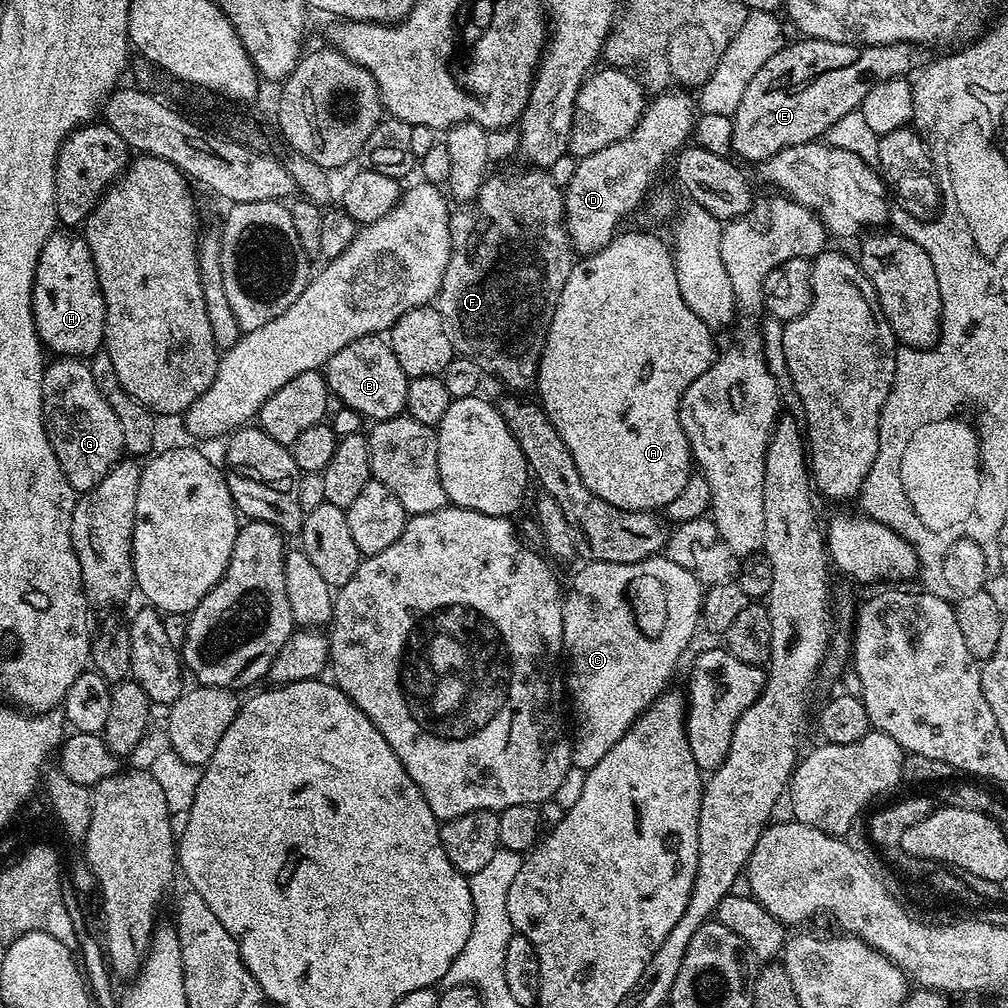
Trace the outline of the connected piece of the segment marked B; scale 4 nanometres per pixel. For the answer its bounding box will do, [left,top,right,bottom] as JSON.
[326,335,409,421]

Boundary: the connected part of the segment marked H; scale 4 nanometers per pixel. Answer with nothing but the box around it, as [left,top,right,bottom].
[32,235,104,358]

